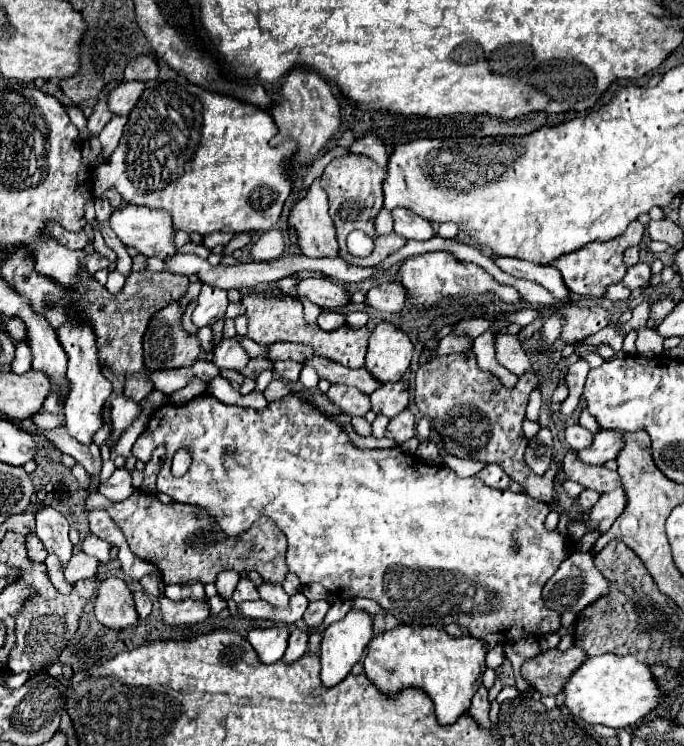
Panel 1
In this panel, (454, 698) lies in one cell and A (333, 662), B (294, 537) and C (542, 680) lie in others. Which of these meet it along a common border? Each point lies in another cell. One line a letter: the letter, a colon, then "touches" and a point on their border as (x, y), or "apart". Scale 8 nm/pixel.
A: touches (369, 642)
B: touches (422, 626)
C: apart

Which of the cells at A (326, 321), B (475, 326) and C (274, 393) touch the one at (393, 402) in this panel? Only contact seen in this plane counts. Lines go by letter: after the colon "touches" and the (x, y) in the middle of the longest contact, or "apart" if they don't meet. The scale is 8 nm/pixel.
A: apart
B: apart
C: apart

